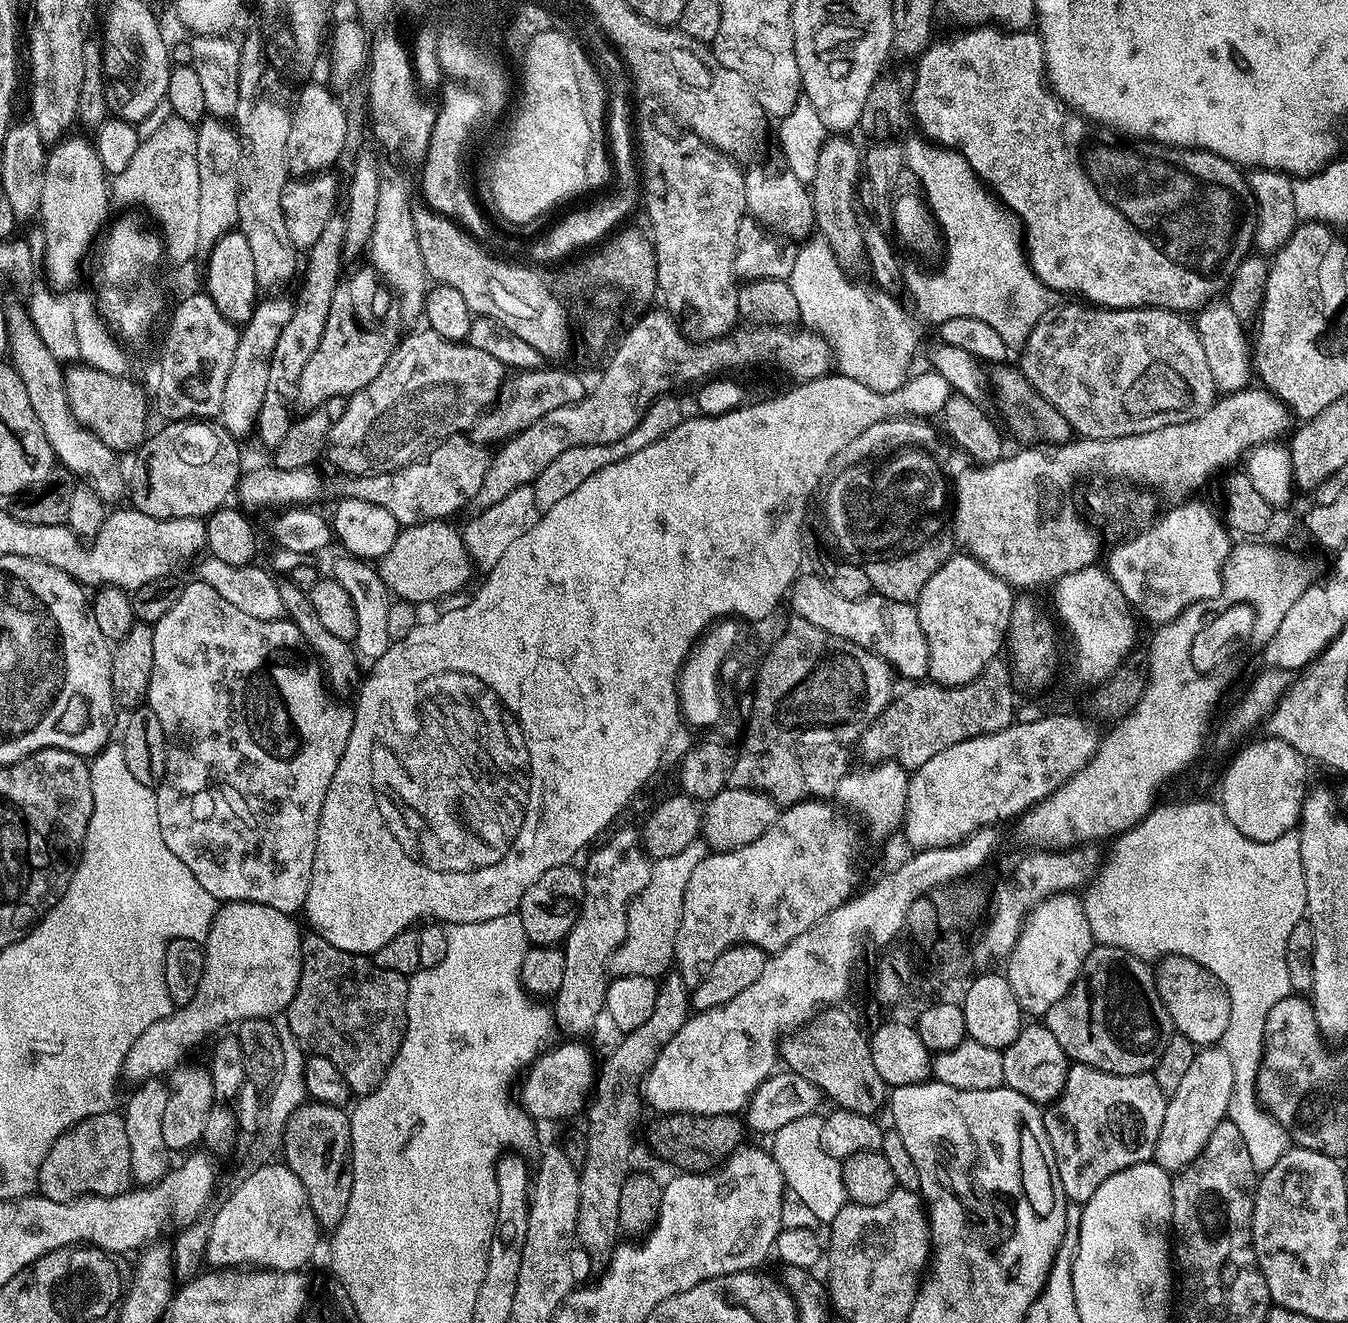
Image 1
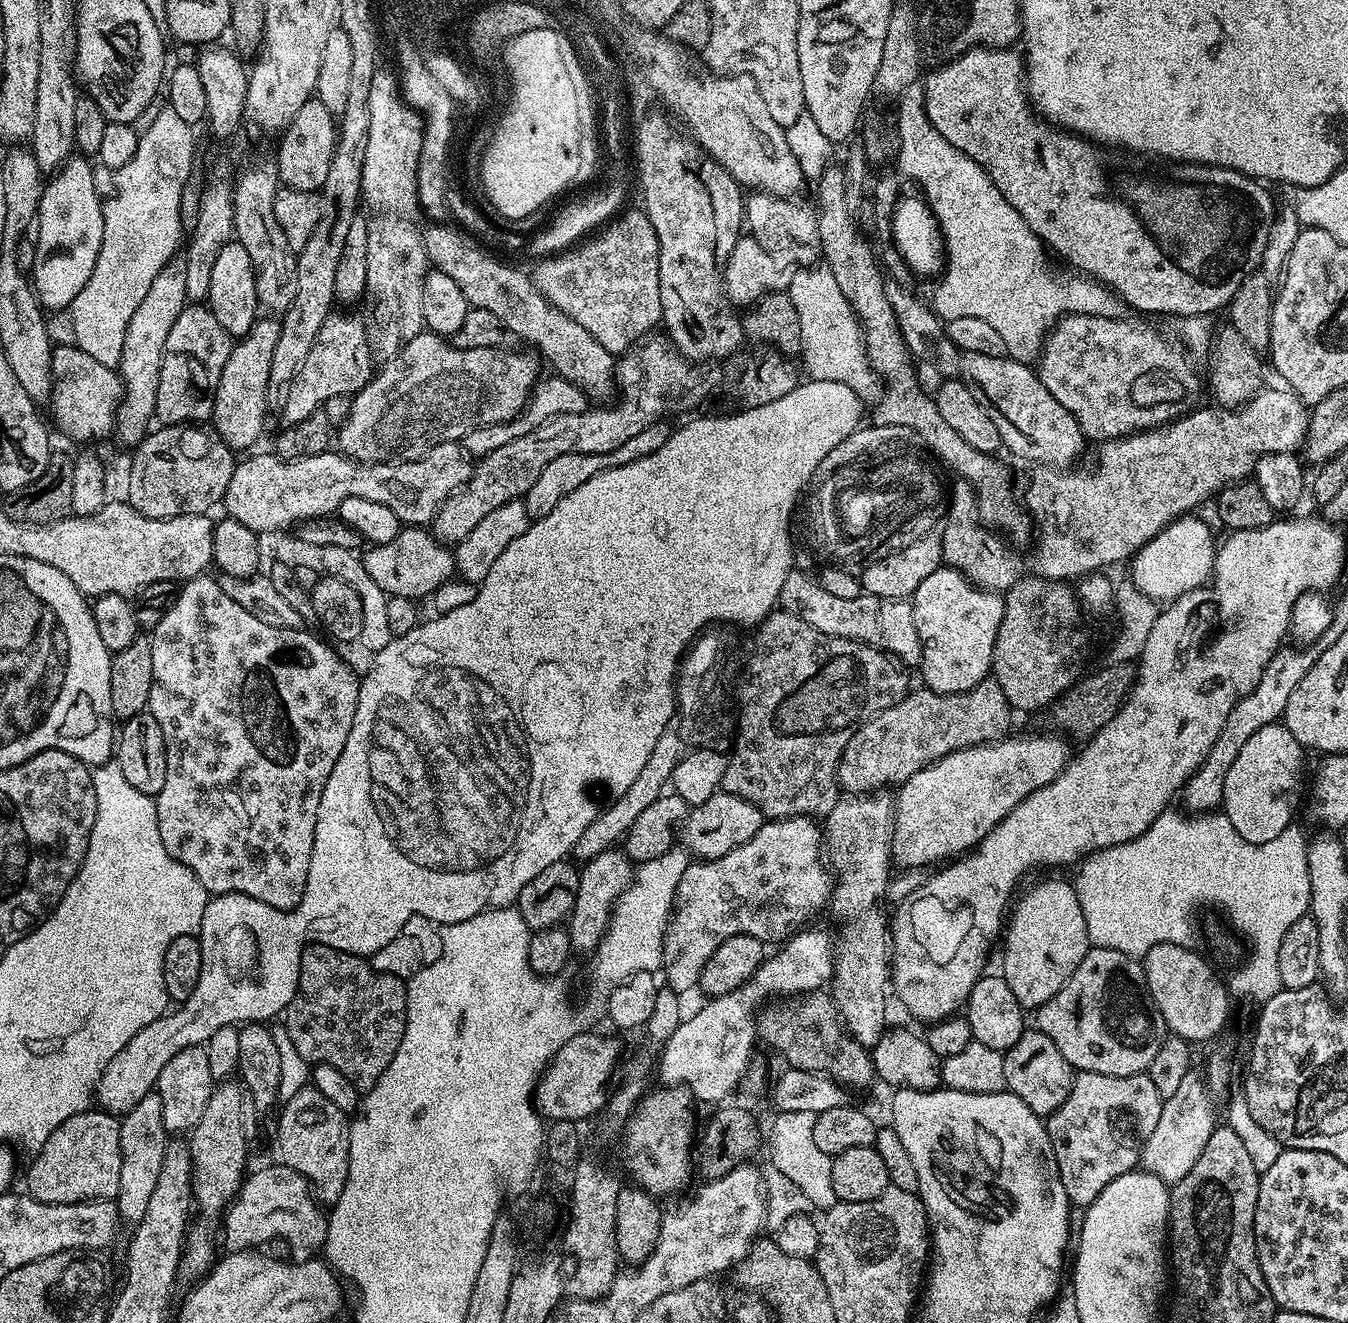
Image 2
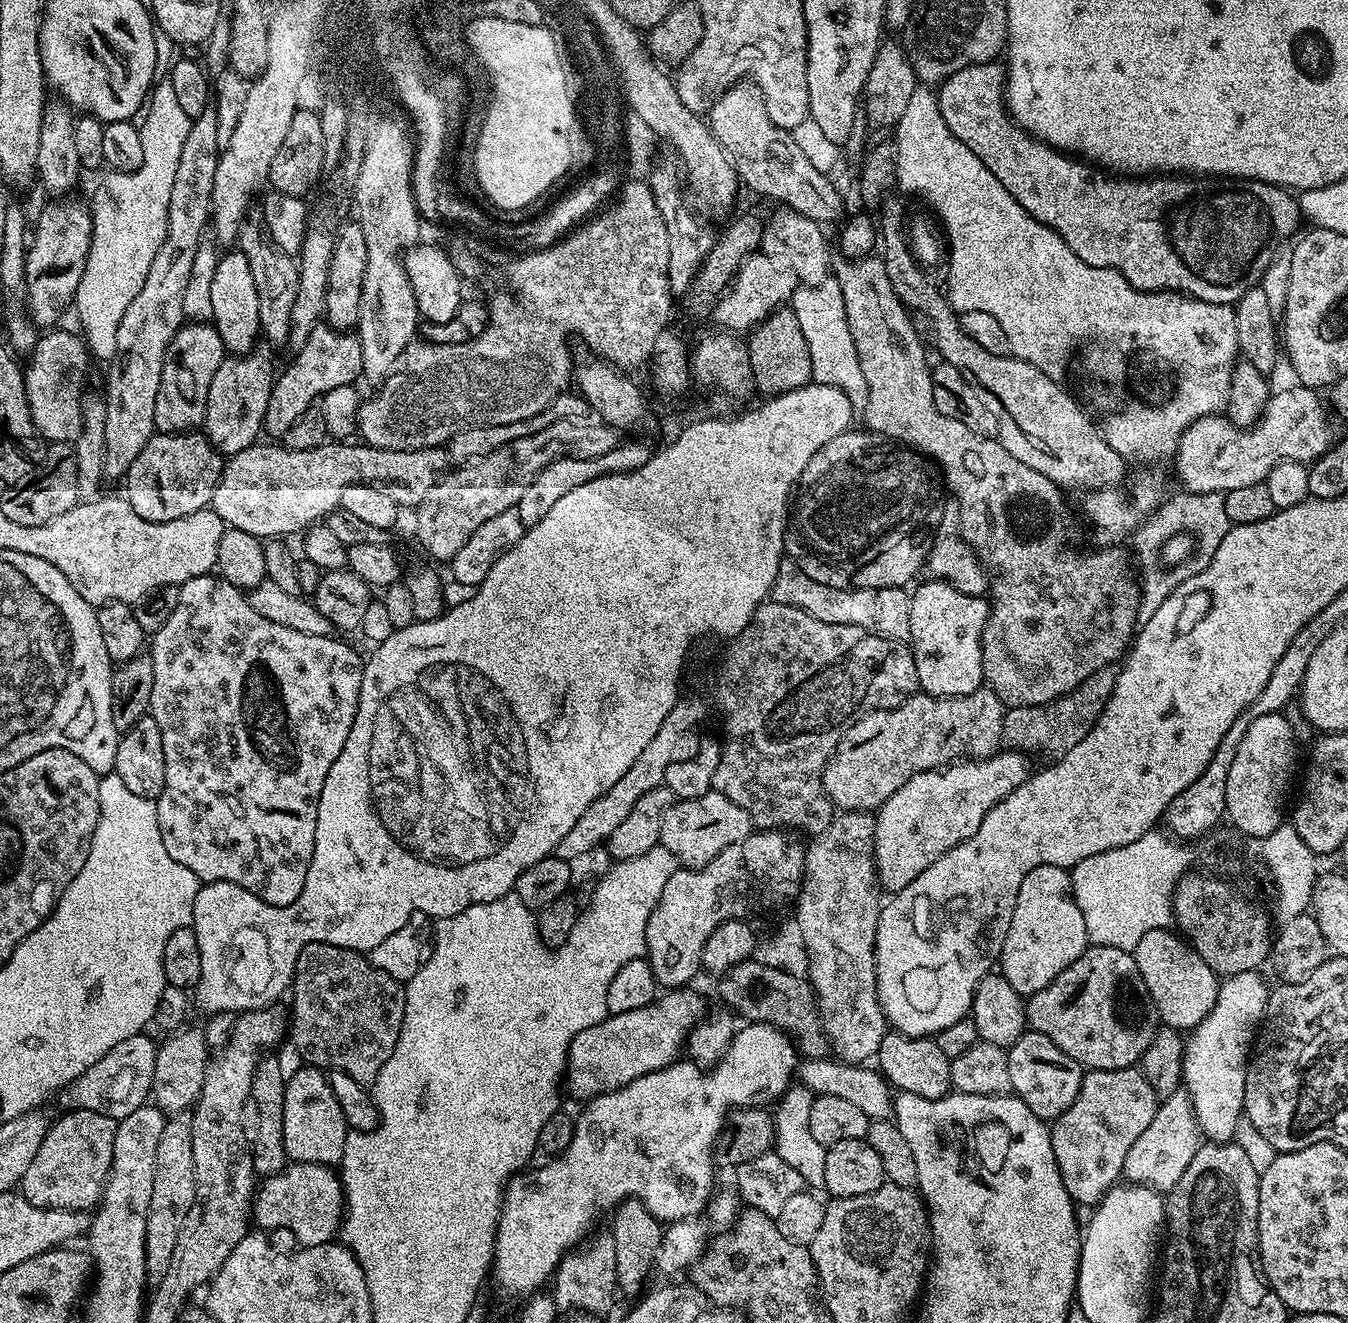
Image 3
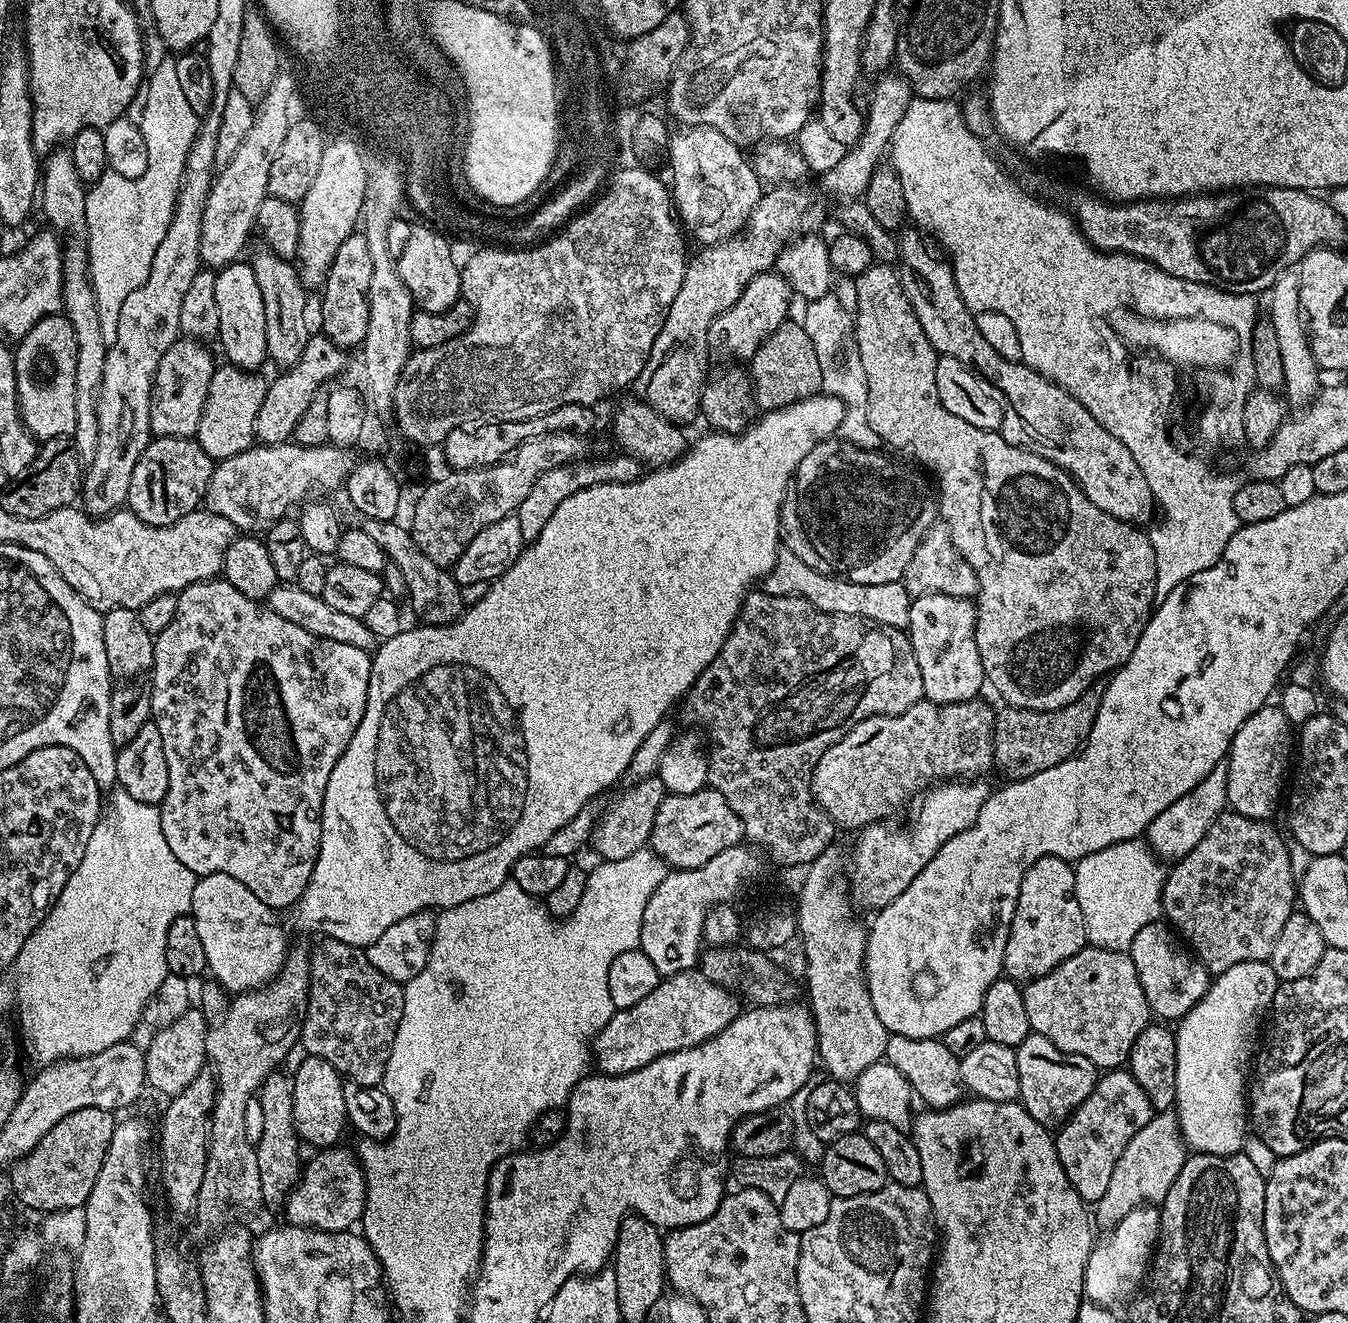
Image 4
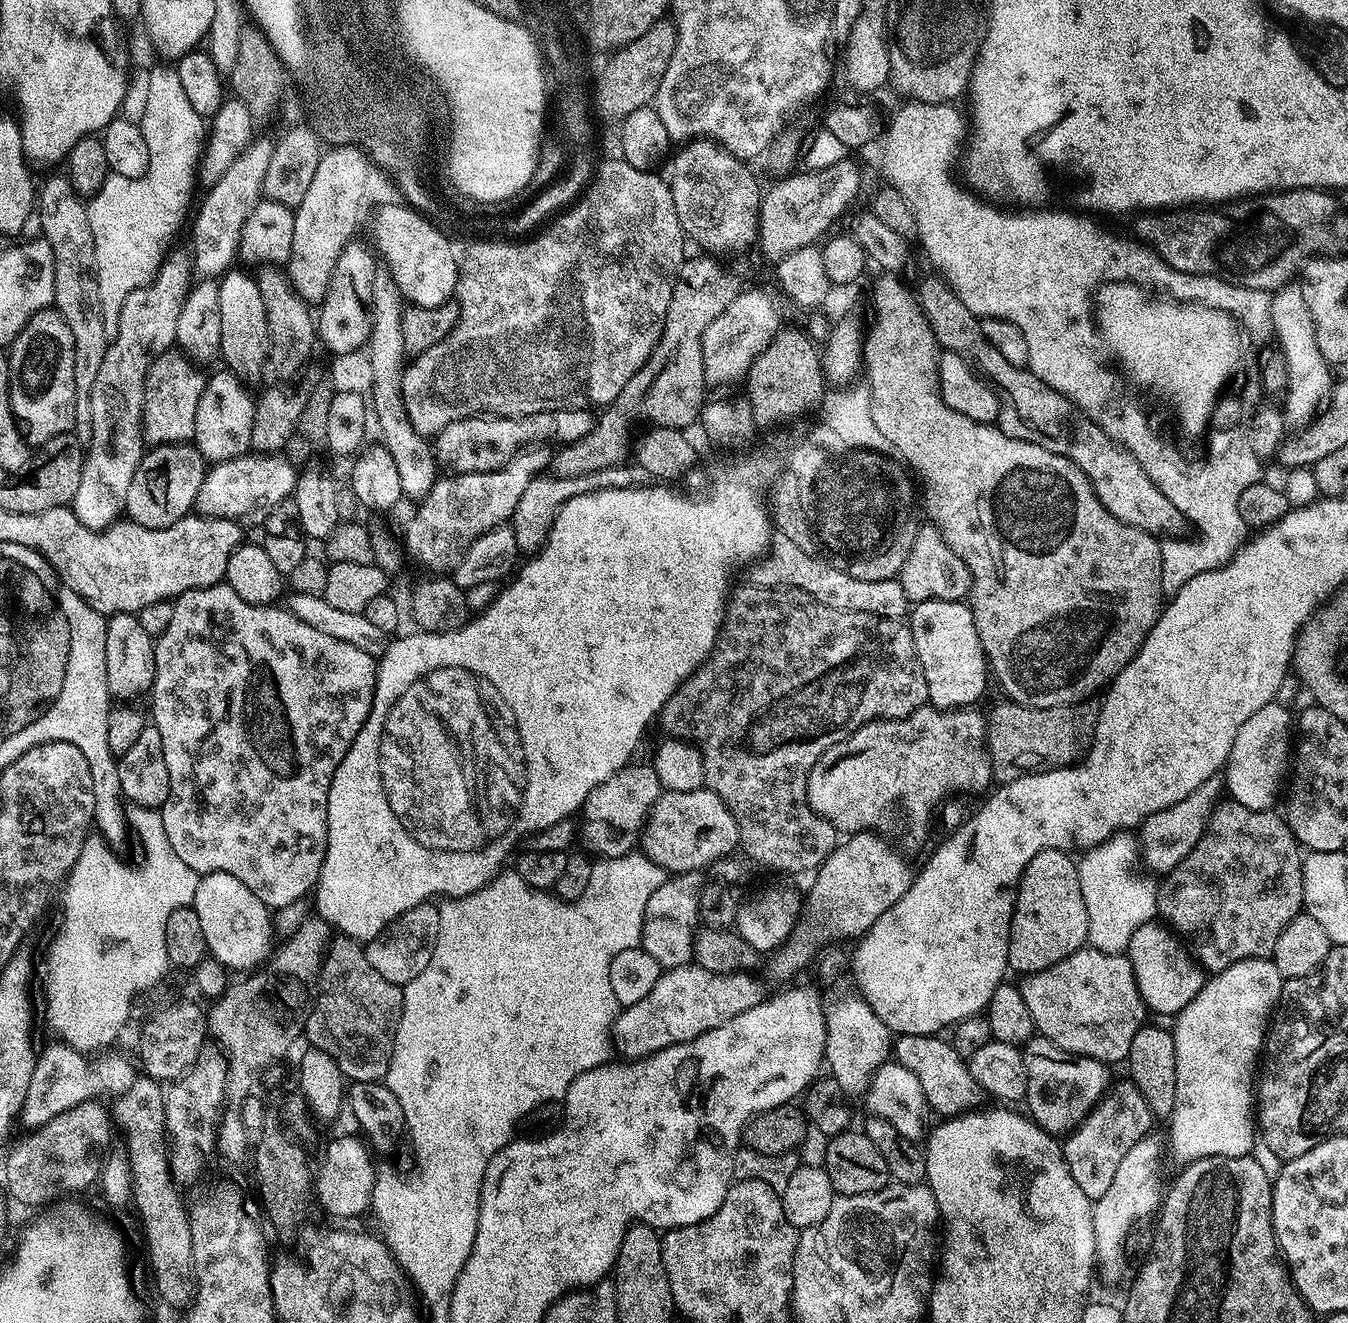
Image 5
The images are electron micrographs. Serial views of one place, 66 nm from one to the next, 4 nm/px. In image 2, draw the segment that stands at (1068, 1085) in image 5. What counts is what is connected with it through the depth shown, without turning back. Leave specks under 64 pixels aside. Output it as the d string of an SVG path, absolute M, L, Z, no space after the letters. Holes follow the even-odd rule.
M1025 1030L1018 1042L1014 1042L1014 1046L1003 1053L1003 1058L1007 1091L1022 1098L1022 1102L1026 1102L1036 1116L1047 1118L1058 1106L1062 1106L1072 1088L1074 1069L1066 1062L1066 1058L1062 1058L1058 1046L1050 1042L1046 1033Z

